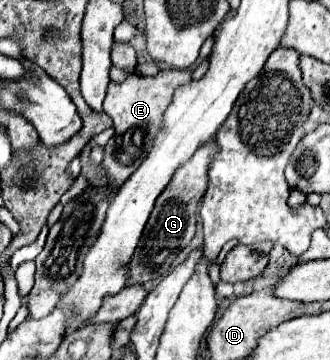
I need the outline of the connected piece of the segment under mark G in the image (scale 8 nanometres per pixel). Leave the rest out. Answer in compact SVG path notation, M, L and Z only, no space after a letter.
M214 140L206 142L200 150L194 152L194 156L176 170L172 182L164 188L164 192L158 196L156 200L156 206L148 218L148 224L142 232L142 238L140 238L140 244L130 260L130 286L134 284L144 284L148 280L154 280L154 278L160 278L160 276L166 276L172 268L172 262L174 258L180 254L180 250L184 250L190 240L194 238L194 232L196 232L196 208L198 208L198 202L200 198L204 196L206 192L206 184L208 184L208 164L212 160L212 156L216 154L216 144Z

